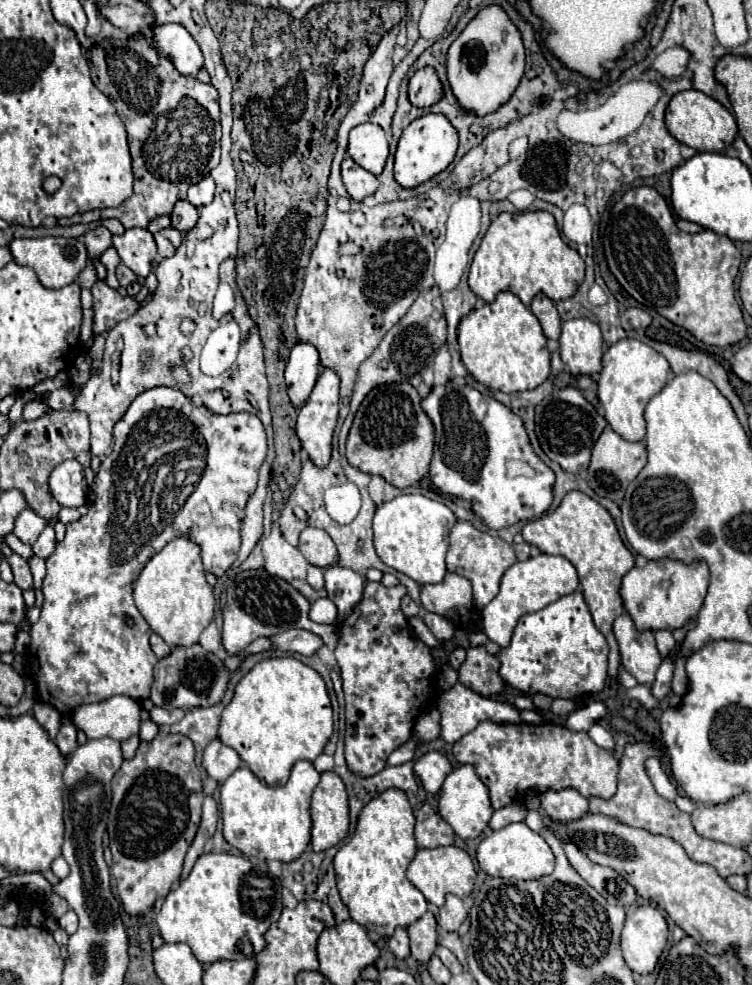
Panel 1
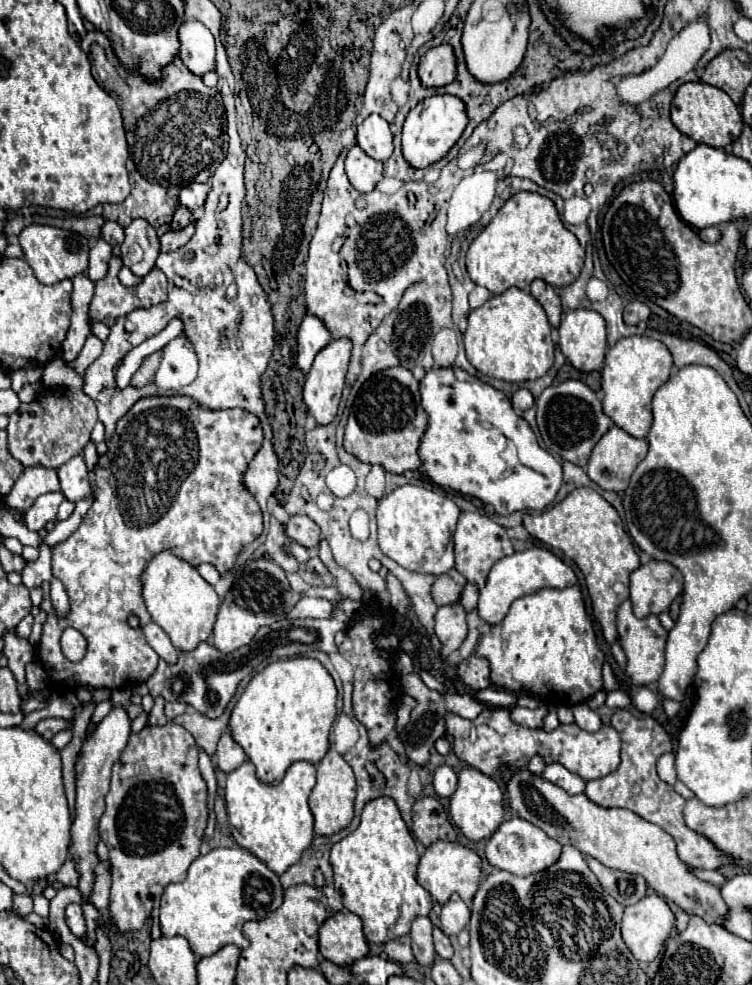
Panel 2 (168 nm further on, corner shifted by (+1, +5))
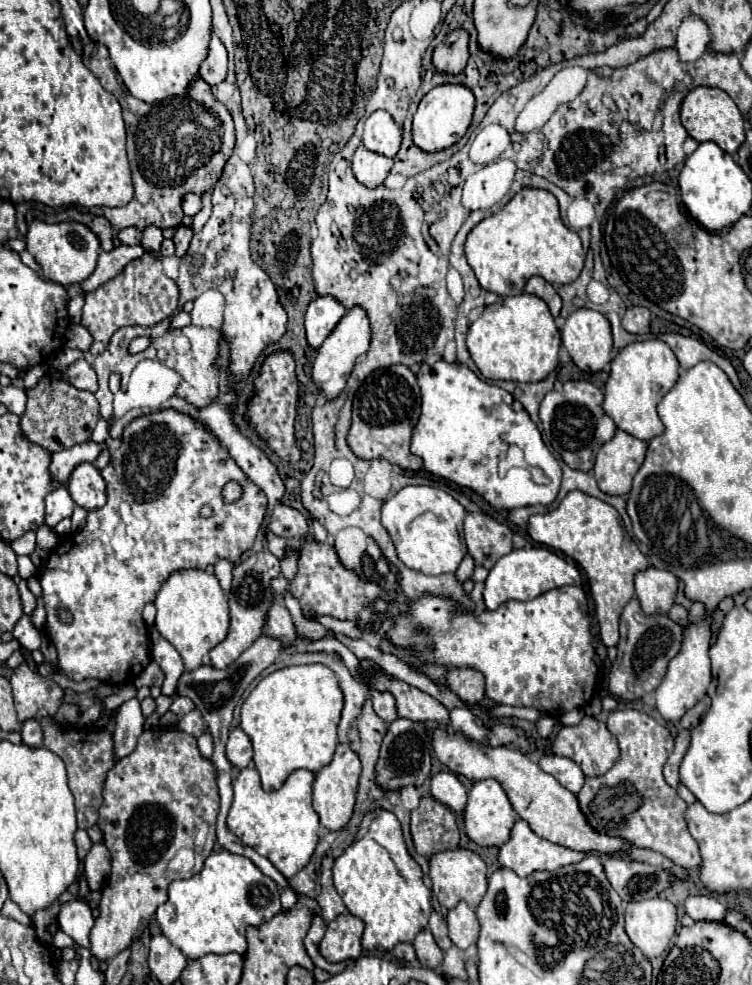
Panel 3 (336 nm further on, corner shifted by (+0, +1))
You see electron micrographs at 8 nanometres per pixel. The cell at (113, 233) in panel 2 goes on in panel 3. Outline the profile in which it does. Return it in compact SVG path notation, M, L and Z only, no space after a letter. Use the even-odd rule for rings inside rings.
M124 228L124 230L120 230L120 232L116 234L116 238L120 240L120 244L134 246L134 244L140 244L142 234L140 234L140 230L136 230L136 228Z

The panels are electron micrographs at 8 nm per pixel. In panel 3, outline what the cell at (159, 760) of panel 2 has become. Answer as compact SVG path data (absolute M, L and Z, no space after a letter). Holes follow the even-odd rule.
M178 728L164 732L162 730L142 732L136 750L130 756L118 760L108 770L102 796L104 802L98 810L100 816L98 826L104 832L104 844L112 854L112 874L106 890L102 890L100 916L90 932L92 942L90 950L98 960L110 960L142 936L156 908L168 900L166 890L170 882L188 878L202 870L204 860L210 856L216 842L214 824L220 808L220 796L216 786L216 770L212 762L200 756L196 738L184 734ZM182 848L190 848L194 852L194 866L188 872L172 872L170 862Z

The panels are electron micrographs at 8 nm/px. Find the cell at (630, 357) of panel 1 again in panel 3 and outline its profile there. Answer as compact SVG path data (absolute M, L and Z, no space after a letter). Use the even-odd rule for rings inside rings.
M644 340L632 342L622 348L610 368L610 378L604 386L604 412L616 422L616 426L638 440L652 440L658 436L664 426L656 414L656 406L662 396L676 384L678 380L678 360L670 346L662 340Z

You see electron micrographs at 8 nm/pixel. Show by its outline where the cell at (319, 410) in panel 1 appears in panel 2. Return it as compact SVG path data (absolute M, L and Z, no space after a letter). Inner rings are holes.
M337 338L337 340L331 340L315 356L315 362L313 362L313 366L307 374L305 386L303 386L303 400L307 404L307 410L315 416L317 424L329 424L337 416L337 408L339 408L339 402L341 402L341 388L345 384L351 348L353 348L353 342L349 338Z

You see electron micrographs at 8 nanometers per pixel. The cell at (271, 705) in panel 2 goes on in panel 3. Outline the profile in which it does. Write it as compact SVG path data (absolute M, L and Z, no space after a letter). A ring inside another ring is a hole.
M308 664L308 666L288 666L268 674L260 684L250 692L240 710L240 728L248 734L254 748L254 764L260 772L264 790L278 790L284 780L300 768L310 772L318 772L324 768L336 750L338 738L336 728L342 712L342 690L336 682L336 676L324 664Z

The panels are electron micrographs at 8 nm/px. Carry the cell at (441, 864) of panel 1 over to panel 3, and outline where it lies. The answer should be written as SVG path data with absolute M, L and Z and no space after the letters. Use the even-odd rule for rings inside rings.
M464 848L436 852L430 858L430 880L432 880L432 892L438 898L440 906L454 908L460 900L466 900L470 908L476 908L486 892L486 864L476 852Z

